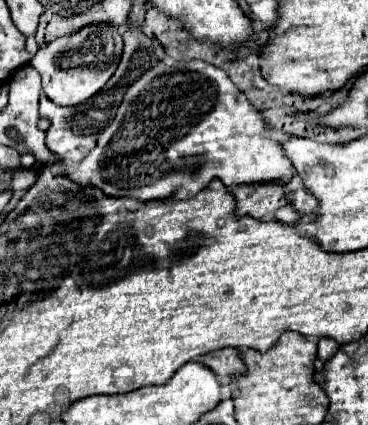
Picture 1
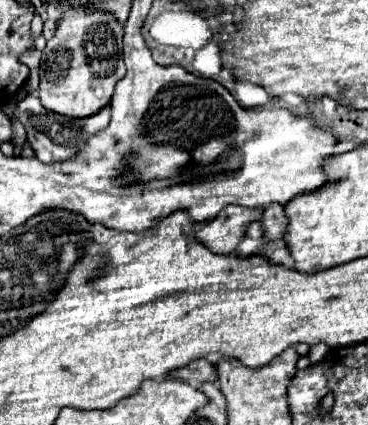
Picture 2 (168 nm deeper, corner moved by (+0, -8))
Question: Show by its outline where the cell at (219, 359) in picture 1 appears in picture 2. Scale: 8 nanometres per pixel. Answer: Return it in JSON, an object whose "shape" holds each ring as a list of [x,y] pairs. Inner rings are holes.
{"shape":[[[201,358],[201,360],[195,360],[193,364],[187,364],[185,368],[179,368],[179,372],[171,372],[171,376],[181,378],[189,384],[215,382],[217,380],[217,366],[207,362],[205,358]]]}

